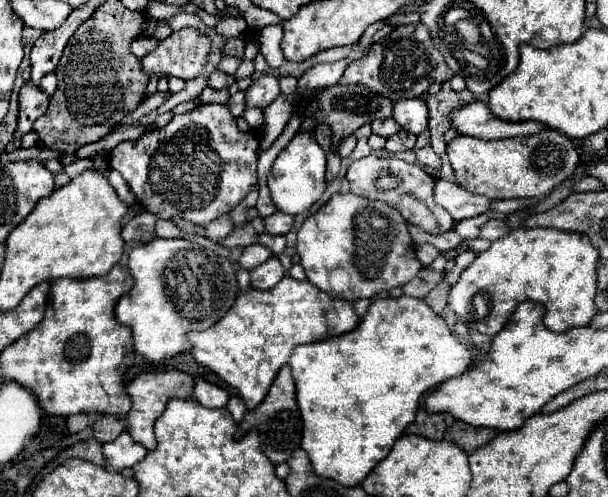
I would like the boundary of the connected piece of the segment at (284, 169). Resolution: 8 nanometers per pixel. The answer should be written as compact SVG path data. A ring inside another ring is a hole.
M298 133L284 151L278 153L270 175L268 175L268 187L270 187L270 199L276 205L278 211L288 213L288 215L298 215L310 209L312 203L320 199L324 193L326 181L324 181L324 171L326 171L326 153L324 149L316 143L314 133Z

